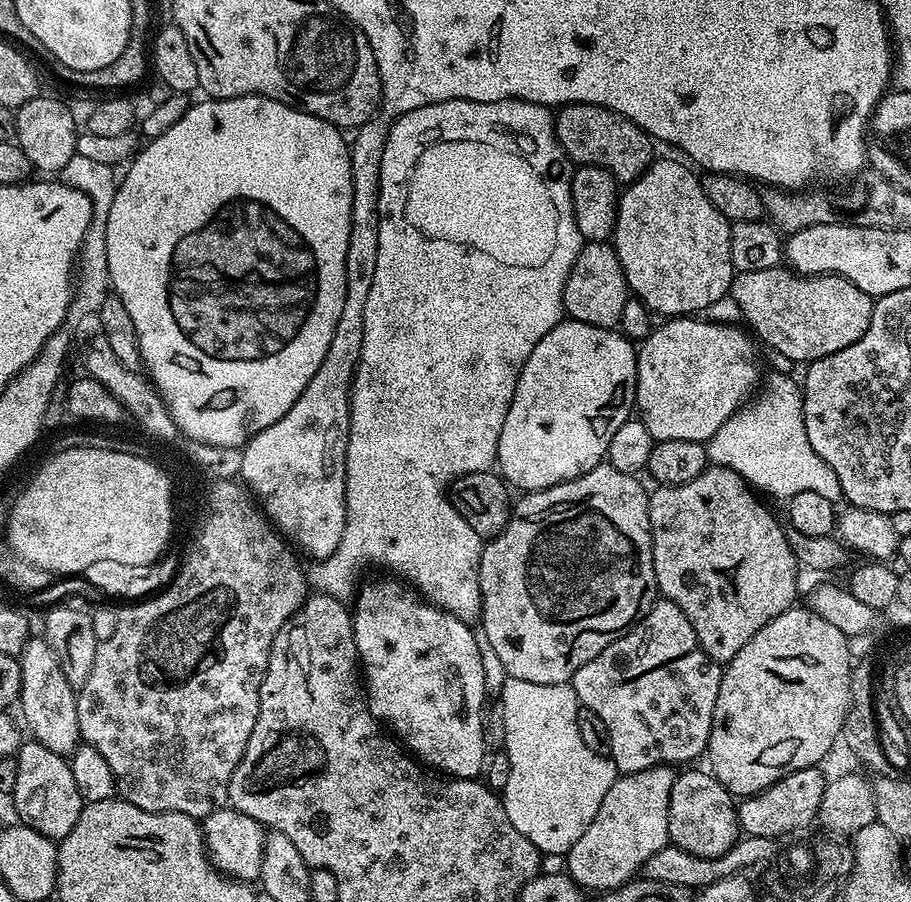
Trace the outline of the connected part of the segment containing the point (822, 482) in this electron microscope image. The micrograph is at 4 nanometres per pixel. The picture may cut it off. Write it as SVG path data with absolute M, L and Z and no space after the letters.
M776 372L766 380L762 384L764 394L757 395L735 412L707 440L709 465L734 470L749 486L761 493L764 491L765 497L781 496L781 501L787 502L794 494L802 494L802 490L814 490L814 494L822 494L822 498L839 501L838 477L814 454L814 446L810 446L806 438L801 385L797 381L795 384L784 372Z

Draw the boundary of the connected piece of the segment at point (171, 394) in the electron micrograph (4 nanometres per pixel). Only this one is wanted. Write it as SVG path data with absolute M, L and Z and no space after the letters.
M239 96L225 100L204 98L201 101L201 104L193 103L188 107L186 114L182 114L182 118L178 118L178 122L174 122L174 126L170 126L170 130L166 130L166 134L151 137L145 143L148 145L144 149L141 147L135 153L134 159L127 165L127 168L129 167L128 173L122 176L122 179L117 183L114 206L110 206L110 214L106 218L108 278L115 295L120 297L122 306L126 306L126 310L130 310L130 319L134 321L134 330L138 338L143 367L146 372L148 368L149 373L147 372L147 375L156 391L160 393L179 431L189 441L206 444L211 448L240 448L247 444L253 436L257 436L262 430L266 430L266 426L274 426L274 422L278 422L278 418L282 418L282 414L286 414L286 410L290 410L290 406L294 406L294 402L298 402L298 394L302 394L302 390L306 390L306 382L310 382L310 378L314 378L318 366L322 366L322 358L326 358L326 350L330 346L330 338L334 338L334 326L338 326L338 317L341 316L342 306L346 302L346 242L350 242L350 210L352 209L350 154L348 153L350 144L346 138L344 141L345 133L341 129L335 128L330 122L265 96Z

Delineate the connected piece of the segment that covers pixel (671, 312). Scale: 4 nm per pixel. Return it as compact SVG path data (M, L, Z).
M653 159L651 166L619 193L616 228L610 237L629 293L642 301L649 312L657 312L666 318L707 313L704 311L711 304L731 293L734 275L730 254L732 224L721 212L714 210L714 202L706 198L701 177L696 177L697 173L683 159L680 160Z

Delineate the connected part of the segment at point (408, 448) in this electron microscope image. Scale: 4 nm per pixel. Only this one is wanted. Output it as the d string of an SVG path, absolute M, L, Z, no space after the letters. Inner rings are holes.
M515 99L515 100L499 100L499 101L498 101L498 102L470 102L470 101L469 101L469 100L447 100L447 101L446 101L446 102L438 102L438 103L437 103L437 104L431 104L431 105L430 105L430 106L422 106L422 107L421 107L421 108L419 108L419 109L418 109L418 110L410 110L410 111L409 111L409 112L406 112L406 113L404 113L404 115L403 115L403 116L398 116L398 117L395 117L395 119L393 119L393 120L392 120L392 121L391 121L391 124L390 124L390 125L391 125L391 128L390 128L390 130L389 130L389 137L388 137L388 138L386 138L386 150L382 150L382 178L381 178L381 179L380 179L380 221L379 221L379 222L378 222L378 267L377 267L377 268L376 268L376 269L374 269L374 282L373 282L373 283L372 283L372 285L371 285L371 286L370 286L370 295L369 295L369 296L368 296L368 297L367 297L367 298L366 298L366 330L365 330L365 331L364 331L364 337L363 337L363 338L362 338L362 354L361 354L361 355L360 355L360 362L359 362L359 365L358 365L358 368L359 368L359 372L358 372L358 375L357 375L357 376L356 376L356 377L354 377L354 378L353 378L353 380L352 380L352 409L351 409L351 410L350 410L350 430L349 430L349 431L348 431L348 449L347 449L347 450L346 450L346 494L345 494L345 495L344 495L344 497L345 497L345 498L346 498L346 526L345 526L345 527L344 527L344 529L343 529L343 530L342 530L342 542L338 542L338 550L334 550L334 554L333 554L333 555L332 555L332 556L328 556L328 557L327 557L327 558L325 558L325 559L324 559L324 560L322 560L322 561L319 561L319 562L316 562L316 563L313 563L313 564L312 564L312 565L311 565L311 566L312 566L312 567L313 567L313 568L312 568L312 572L311 572L311 568L310 568L310 584L311 584L311 587L312 587L312 588L313 588L313 589L315 589L315 591L316 591L316 592L317 592L317 593L320 593L320 594L323 594L323 595L326 595L326 596L332 596L332 597L333 597L333 598L335 598L335 599L336 599L336 600L343 600L343 601L345 601L345 602L348 602L348 601L351 601L351 600L352 600L352 599L353 599L353 596L354 596L354 593L355 593L355 592L356 592L356 591L357 591L357 588L358 588L358 585L359 585L359 584L360 584L360 583L361 583L361 580L362 580L362 575L361 575L361 576L360 576L360 571L362 571L362 570L363 570L363 568L364 568L364 567L366 567L366 566L367 566L367 564L381 564L381 566L382 566L382 567L384 567L384 568L389 568L389 570L390 570L390 571L392 571L392 572L389 572L389 573L392 573L392 574L395 574L395 575L396 575L396 576L397 576L397 577L400 577L400 578L403 578L403 579L404 579L404 580L405 580L405 581L407 581L407 583L408 583L408 584L409 584L409 585L412 585L412 586L415 586L415 587L416 587L416 588L417 588L417 589L419 589L419 591L420 591L420 592L421 592L421 593L422 593L422 596L423 596L423 599L424 599L424 600L425 600L425 601L427 601L427 603L430 603L430 604L434 604L434 605L436 605L436 607L438 607L438 608L442 608L442 609L444 609L444 611L445 611L445 612L449 612L449 613L450 613L450 614L451 614L451 616L456 616L456 617L458 617L458 619L460 619L460 620L462 620L462 621L465 621L465 622L472 622L472 621L475 621L475 620L476 620L476 619L477 619L477 617L479 617L479 614L480 614L480 550L481 550L481 547L482 547L482 541L481 541L481 538L480 538L480 536L479 536L479 535L478 535L478 534L474 534L474 530L470 530L470 525L468 525L468 524L467 524L467 522L466 522L466 518L462 518L462 514L458 514L458 510L454 510L454 506L453 506L453 505L452 505L452 504L451 504L451 502L449 502L449 500L448 500L448 493L447 493L447 491L448 491L448 489L449 489L449 487L450 487L450 485L451 485L451 483L452 483L452 481L453 481L453 480L456 480L456 479L457 479L457 478L458 478L458 477L459 477L459 476L465 476L465 475L466 475L466 474L474 474L474 473L475 473L475 472L486 472L486 471L489 471L489 469L491 469L491 468L492 468L492 467L493 467L493 465L495 465L495 464L496 464L496 451L497 451L497 450L498 450L498 438L499 438L499 437L500 437L500 435L501 435L501 434L502 434L502 422L506 422L506 410L510 410L510 402L511 402L511 401L512 401L512 399L513 399L513 398L514 398L514 390L515 390L515 389L516 389L516 387L517 387L517 386L518 386L518 378L519 378L519 377L520 377L520 375L521 375L521 374L522 374L522 366L526 366L526 358L530 358L530 353L532 353L532 352L533 352L533 351L534 351L534 346L538 346L538 342L542 342L542 338L546 338L546 334L550 334L550 330L554 330L554 326L558 326L558 325L559 325L559 324L560 324L560 322L561 322L561 320L563 320L563 319L565 319L565 316L566 316L566 313L565 313L565 311L564 311L564 291L565 291L565 290L566 290L566 278L567 278L567 277L568 277L568 275L569 275L569 274L570 274L570 270L571 270L571 269L572 269L572 267L573 267L573 266L574 266L574 262L575 262L575 261L576 261L576 259L577 259L577 258L578 258L578 254L579 254L579 253L580 253L580 249L581 249L581 247L582 247L582 237L581 237L581 234L580 234L580 231L579 231L579 230L578 230L578 222L577 222L577 221L576 221L576 219L575 219L575 218L574 218L574 210L573 210L573 209L572 209L572 173L573 173L573 171L574 171L574 165L573 165L573 163L572 163L572 161L571 161L571 160L569 160L569 158L568 158L568 156L567 156L567 155L566 155L566 153L564 153L564 151L563 151L563 150L562 150L562 146L561 146L561 145L560 145L560 143L559 143L559 142L558 142L558 138L557 138L557 137L556 137L556 122L555 122L555 119L554 119L554 116L553 116L553 113L552 113L552 112L551 112L551 111L549 111L549 109L548 109L548 108L547 108L547 107L545 107L545 105L543 105L543 104L535 104L535 103L534 103L534 102L526 102L526 101L525 101L525 100L517 100L517 99Z

